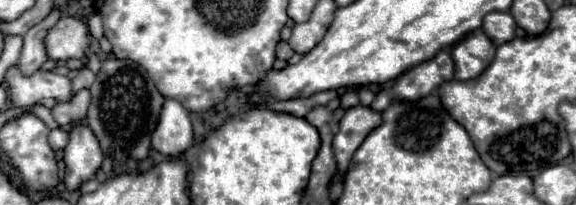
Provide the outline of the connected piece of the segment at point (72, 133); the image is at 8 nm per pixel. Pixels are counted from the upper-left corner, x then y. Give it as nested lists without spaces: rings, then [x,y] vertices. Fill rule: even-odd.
[[[75,123],[69,129],[69,141],[63,149],[65,161],[65,185],[67,189],[79,189],[79,185],[95,175],[101,167],[103,151],[95,133],[85,123]]]

